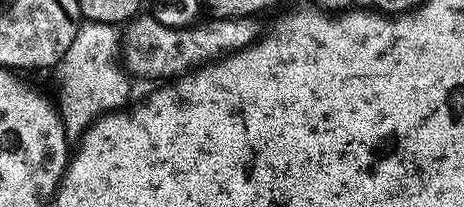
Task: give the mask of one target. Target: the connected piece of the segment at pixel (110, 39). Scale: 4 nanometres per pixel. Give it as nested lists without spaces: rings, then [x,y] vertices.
[[[84,21],[75,40],[57,65],[61,84],[59,111],[66,129],[84,131],[93,121],[111,111],[122,109],[131,92],[131,78],[119,63],[121,34],[113,24]]]

